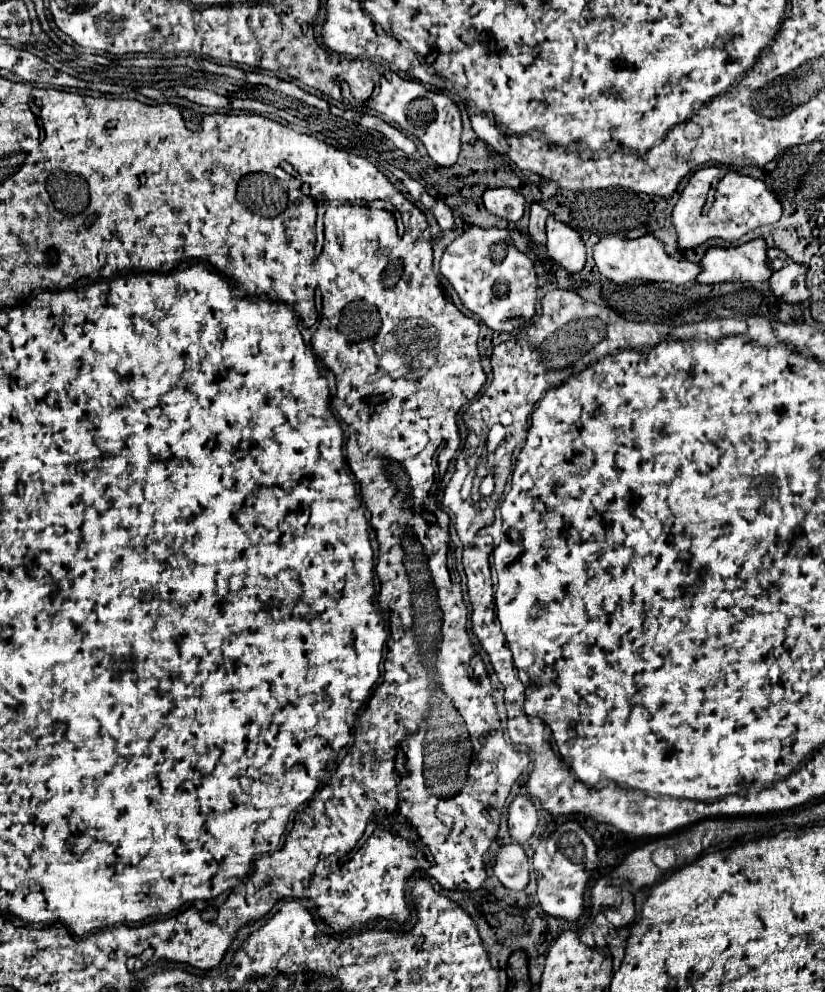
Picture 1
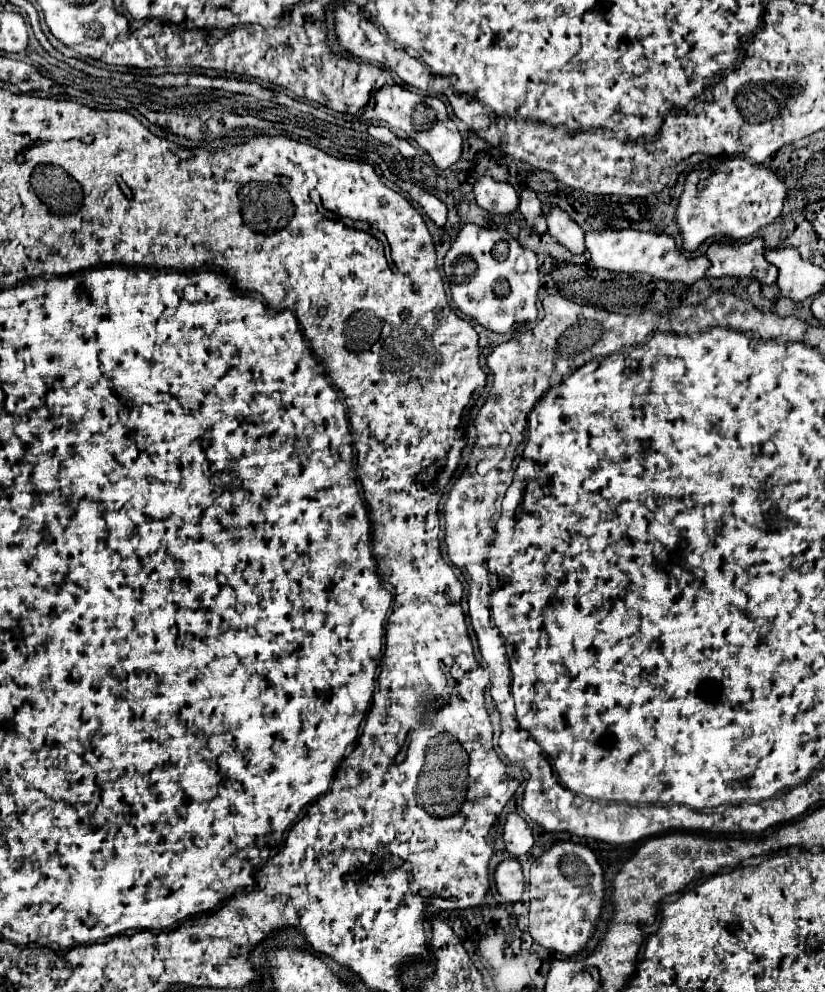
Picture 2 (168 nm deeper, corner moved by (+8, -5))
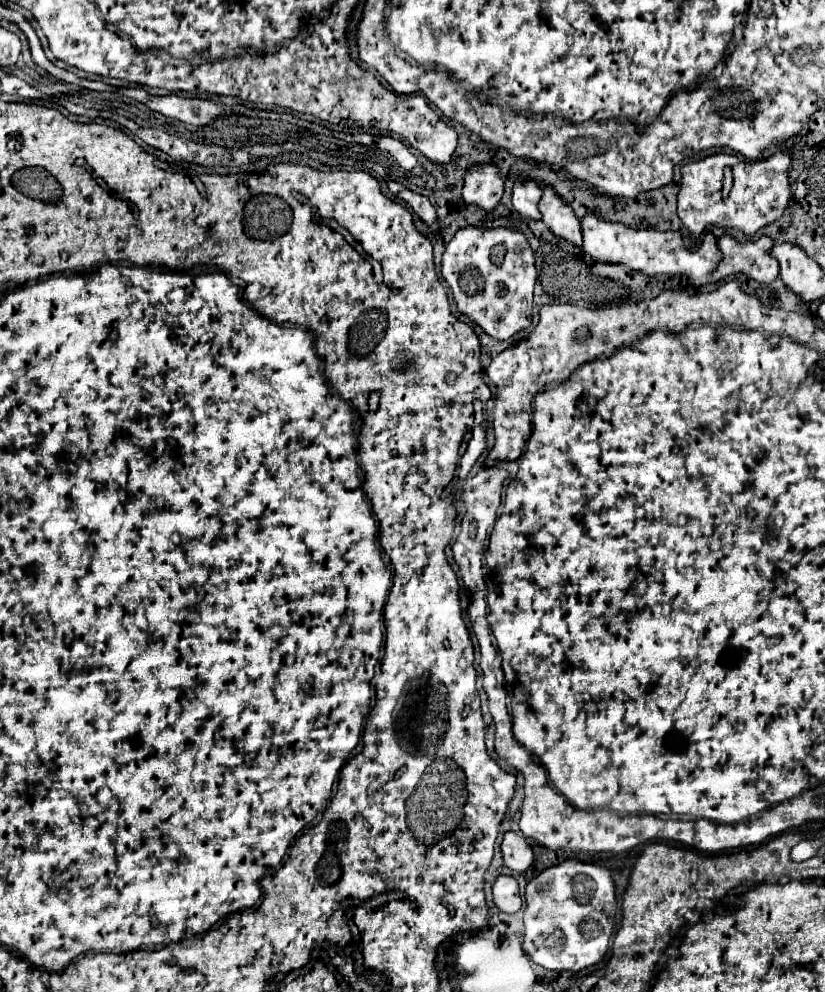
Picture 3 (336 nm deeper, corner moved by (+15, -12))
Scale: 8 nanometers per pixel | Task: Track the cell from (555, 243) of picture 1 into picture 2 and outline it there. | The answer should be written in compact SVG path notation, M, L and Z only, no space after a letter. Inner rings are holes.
M545 203L543 207L549 233L571 253L583 253L585 251L585 239L583 239L583 229L557 205Z

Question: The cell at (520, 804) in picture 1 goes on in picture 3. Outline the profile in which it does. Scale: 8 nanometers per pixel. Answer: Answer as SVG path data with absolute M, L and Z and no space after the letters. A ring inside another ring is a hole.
M506 832L506 834L504 834L504 840L502 840L500 850L502 850L504 864L506 864L510 870L518 872L518 874L526 872L526 870L530 868L532 860L534 860L532 848L530 848L528 842L526 842L520 834L516 834L516 832Z

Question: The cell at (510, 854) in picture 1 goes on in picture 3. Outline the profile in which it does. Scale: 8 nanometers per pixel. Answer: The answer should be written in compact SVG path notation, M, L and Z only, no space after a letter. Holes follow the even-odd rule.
M498 876L496 882L492 884L492 892L494 892L494 904L502 912L514 914L520 910L522 906L520 890L518 890L518 882L512 876Z

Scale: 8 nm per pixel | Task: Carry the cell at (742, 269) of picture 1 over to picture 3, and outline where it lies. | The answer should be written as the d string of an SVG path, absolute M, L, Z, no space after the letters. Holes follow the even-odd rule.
M730 236L718 238L718 248L722 252L722 260L712 270L712 282L718 282L728 276L744 274L746 278L758 280L760 284L770 284L778 278L778 262L768 254L774 242L768 236L760 236L758 240L740 244Z

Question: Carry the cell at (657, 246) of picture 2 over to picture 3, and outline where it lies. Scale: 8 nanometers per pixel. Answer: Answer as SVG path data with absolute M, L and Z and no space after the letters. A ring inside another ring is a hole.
M592 214L582 218L582 234L584 234L582 250L598 262L620 264L620 266L630 268L632 272L642 272L646 276L660 276L660 274L682 276L696 288L710 282L708 274L716 266L716 262L720 262L720 250L716 246L716 238L712 234L704 236L704 244L688 250L680 232L634 230L626 224L598 220Z

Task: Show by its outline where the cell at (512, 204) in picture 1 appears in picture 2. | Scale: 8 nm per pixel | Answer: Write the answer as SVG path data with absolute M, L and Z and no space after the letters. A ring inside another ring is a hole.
M479 177L473 189L479 207L491 213L513 213L519 207L519 195L511 183L501 183L491 177Z

